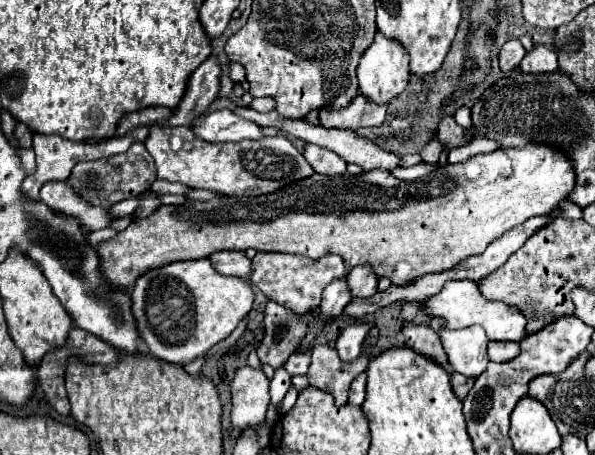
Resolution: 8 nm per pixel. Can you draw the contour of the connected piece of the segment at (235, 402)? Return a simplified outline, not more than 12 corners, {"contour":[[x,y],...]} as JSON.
{"contour":[[246,365],[232,387],[232,427],[260,425],[270,403],[266,375]]}

